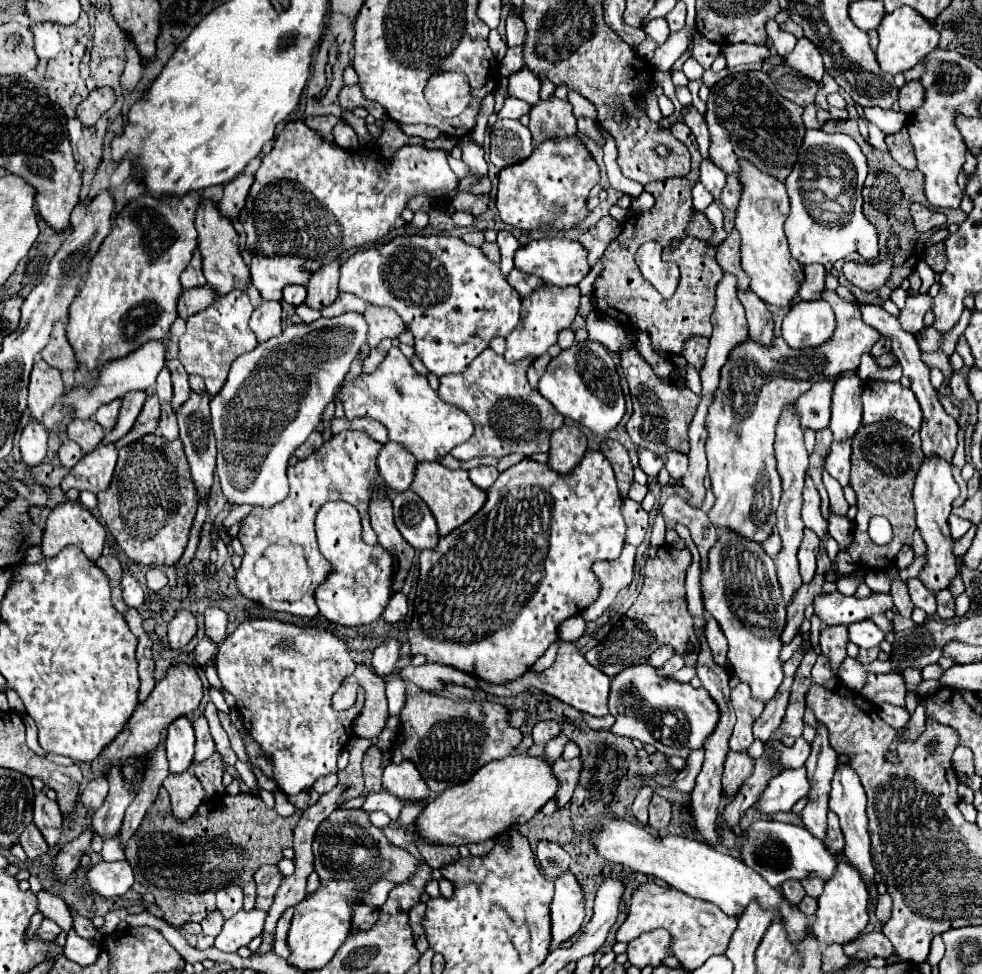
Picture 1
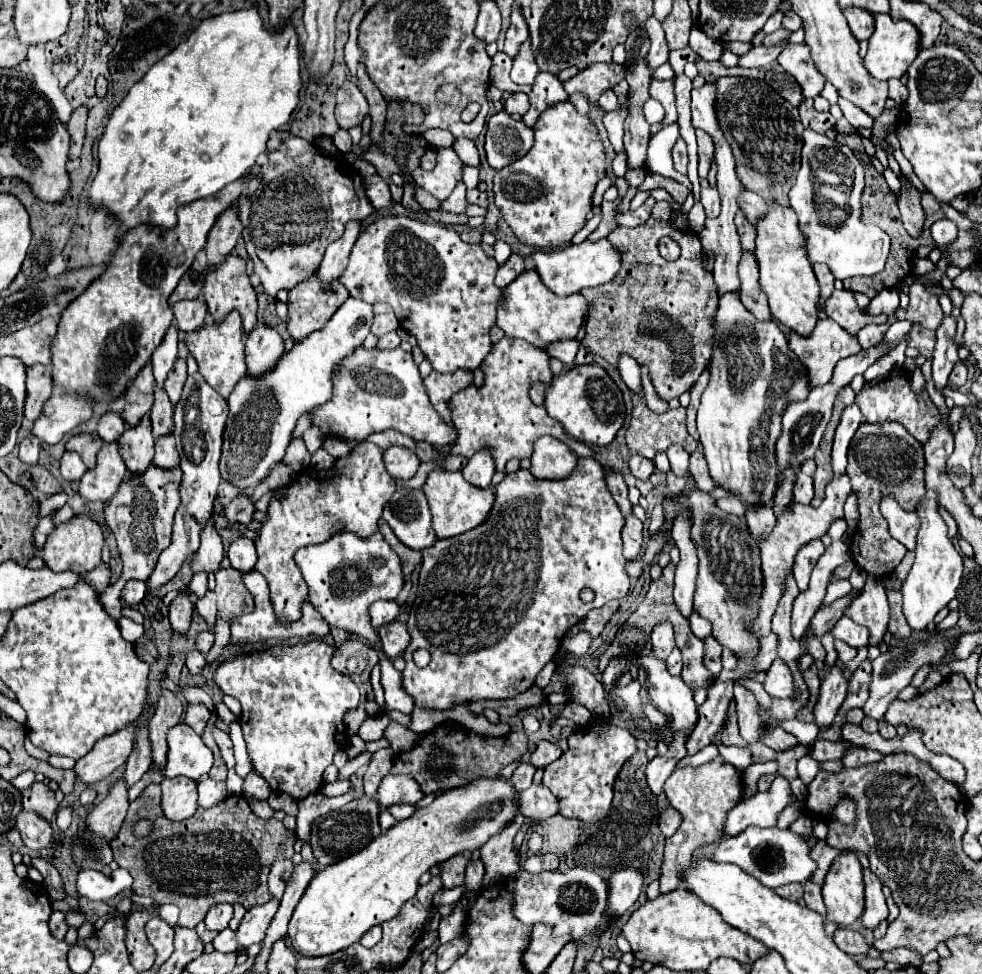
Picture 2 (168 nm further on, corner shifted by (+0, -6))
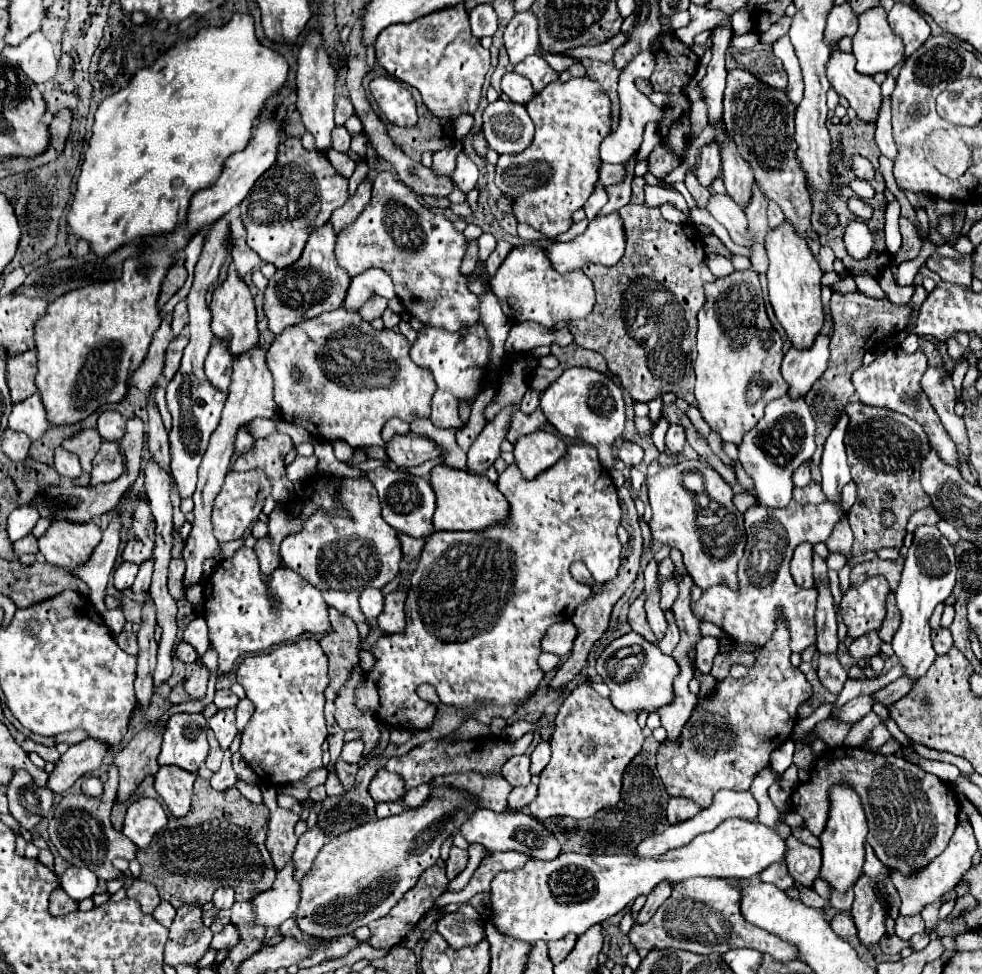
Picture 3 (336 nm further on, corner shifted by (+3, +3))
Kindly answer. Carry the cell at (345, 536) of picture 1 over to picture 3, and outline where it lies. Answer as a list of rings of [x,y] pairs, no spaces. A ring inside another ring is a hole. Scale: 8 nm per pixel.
[[[346,479],[340,487],[340,501],[352,513],[352,519],[330,517],[326,513],[314,513],[304,529],[296,535],[288,535],[282,541],[280,555],[288,569],[300,573],[310,585],[320,589],[324,601],[338,613],[350,617],[354,623],[366,623],[374,629],[374,623],[360,613],[360,593],[366,587],[382,589],[398,575],[402,559],[396,531],[380,517],[380,501],[374,485],[362,479]]]

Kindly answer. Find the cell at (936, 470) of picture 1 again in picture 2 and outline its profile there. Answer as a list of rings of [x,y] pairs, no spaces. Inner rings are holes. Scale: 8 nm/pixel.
[[[927,490],[925,500],[919,504],[917,514],[921,518],[921,530],[917,534],[917,548],[915,548],[915,562],[909,570],[905,582],[903,582],[903,614],[907,618],[907,624],[923,632],[927,630],[927,624],[935,618],[935,614],[945,608],[957,594],[957,588],[961,584],[961,572],[963,572],[963,560],[961,554],[955,550],[951,538],[947,536],[947,526],[941,520],[937,512],[935,492]]]

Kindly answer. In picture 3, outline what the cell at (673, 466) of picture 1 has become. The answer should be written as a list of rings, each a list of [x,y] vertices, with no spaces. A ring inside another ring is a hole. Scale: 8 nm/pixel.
[[[670,425],[668,433],[666,433],[666,447],[668,447],[668,451],[674,453],[674,455],[678,455],[678,453],[682,453],[684,443],[686,443],[684,429],[680,425]]]

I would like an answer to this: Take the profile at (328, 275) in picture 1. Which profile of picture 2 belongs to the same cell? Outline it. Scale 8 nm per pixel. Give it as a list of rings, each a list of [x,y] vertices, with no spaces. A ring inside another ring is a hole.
[[[347,222],[347,228],[345,228],[343,236],[327,246],[325,258],[323,258],[323,262],[317,270],[323,284],[331,282],[331,280],[335,280],[343,274],[343,270],[347,268],[347,262],[349,262],[351,248],[353,248],[359,232],[361,232],[361,222]]]

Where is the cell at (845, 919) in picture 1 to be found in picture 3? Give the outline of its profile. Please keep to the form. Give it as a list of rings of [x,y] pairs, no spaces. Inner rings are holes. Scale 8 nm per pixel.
[[[834,785],[830,791],[830,819],[826,823],[824,833],[820,835],[822,843],[822,869],[820,877],[830,883],[840,893],[846,893],[862,875],[864,865],[864,839],[868,835],[868,825],[864,817],[864,809],[856,791],[848,785]]]

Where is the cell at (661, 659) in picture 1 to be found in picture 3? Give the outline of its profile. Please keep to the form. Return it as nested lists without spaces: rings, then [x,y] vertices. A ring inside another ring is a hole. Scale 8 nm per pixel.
[[[652,559],[646,569],[644,569],[644,579],[646,579],[646,617],[650,623],[650,629],[654,631],[656,639],[660,641],[666,633],[666,619],[664,619],[664,611],[660,609],[660,591],[658,591],[658,583],[656,583],[656,571],[658,571],[658,563]]]

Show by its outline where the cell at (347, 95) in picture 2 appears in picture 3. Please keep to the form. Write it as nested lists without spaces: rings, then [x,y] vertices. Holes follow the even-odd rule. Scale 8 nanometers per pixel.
[[[342,95],[342,97],[336,101],[336,109],[334,111],[335,124],[337,126],[343,126],[346,122],[346,119],[354,115],[354,107],[352,107],[352,101],[350,101],[350,97]]]

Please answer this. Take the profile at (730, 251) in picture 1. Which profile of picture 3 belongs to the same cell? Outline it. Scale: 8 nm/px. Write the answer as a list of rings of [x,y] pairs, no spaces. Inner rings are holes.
[[[728,139],[726,147],[722,149],[722,179],[726,185],[728,195],[742,207],[748,207],[748,201],[752,199],[752,185],[754,185],[754,173],[750,165],[740,157],[736,151],[736,145],[732,139]]]

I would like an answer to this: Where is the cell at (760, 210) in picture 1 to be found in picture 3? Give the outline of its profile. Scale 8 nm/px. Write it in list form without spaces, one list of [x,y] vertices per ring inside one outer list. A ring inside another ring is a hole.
[[[784,221],[780,227],[768,231],[766,235],[766,251],[770,259],[768,267],[768,297],[770,305],[776,313],[776,319],[788,333],[792,345],[798,349],[806,349],[814,343],[816,333],[824,325],[822,303],[820,303],[820,277],[822,271],[818,267],[816,257],[808,249],[804,237],[796,233],[796,227],[790,221]]]

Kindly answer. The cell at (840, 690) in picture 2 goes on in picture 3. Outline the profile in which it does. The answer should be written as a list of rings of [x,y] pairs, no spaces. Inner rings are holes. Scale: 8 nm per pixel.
[[[820,583],[818,587],[818,607],[816,607],[816,649],[822,655],[834,655],[838,653],[838,635],[836,635],[836,611],[834,611],[834,599],[830,595],[830,589],[826,583]]]

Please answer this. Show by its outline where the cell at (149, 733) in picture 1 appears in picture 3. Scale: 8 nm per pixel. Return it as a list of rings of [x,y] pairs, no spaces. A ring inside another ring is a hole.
[[[84,739],[76,745],[70,745],[70,749],[54,765],[54,771],[48,779],[48,787],[57,794],[70,789],[82,775],[100,769],[108,749],[108,743],[96,739]]]

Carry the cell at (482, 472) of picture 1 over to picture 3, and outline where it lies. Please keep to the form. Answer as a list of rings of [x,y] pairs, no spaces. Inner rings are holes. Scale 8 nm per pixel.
[[[506,407],[502,413],[494,417],[494,421],[486,423],[478,439],[472,443],[468,451],[468,471],[472,473],[486,473],[488,467],[500,457],[500,443],[506,437],[510,423],[510,409]]]

